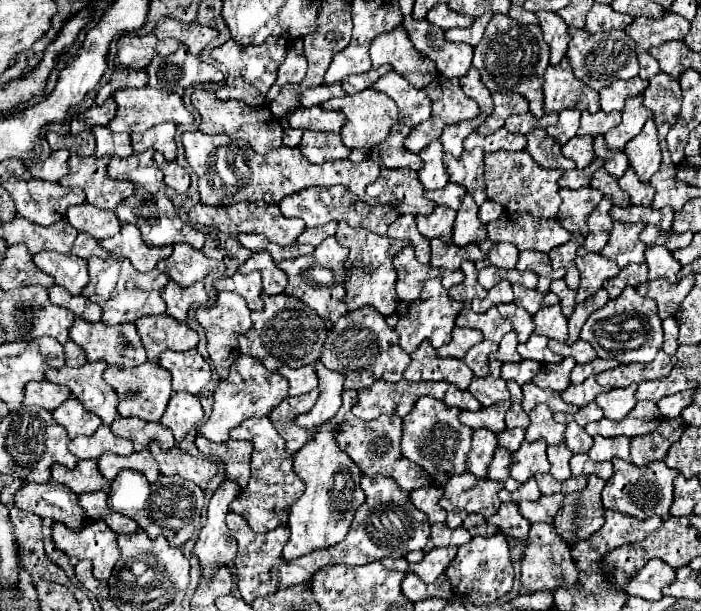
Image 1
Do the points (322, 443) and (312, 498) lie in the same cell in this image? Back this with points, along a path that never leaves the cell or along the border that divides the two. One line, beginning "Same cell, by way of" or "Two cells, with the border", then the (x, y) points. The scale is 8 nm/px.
Same cell, by way of (315, 471)

